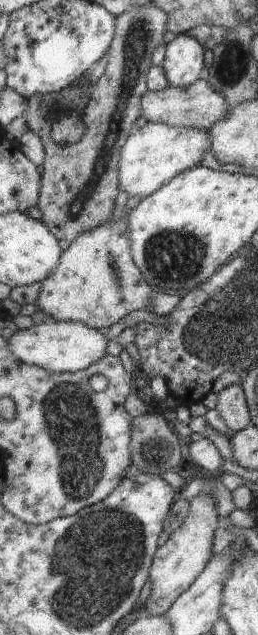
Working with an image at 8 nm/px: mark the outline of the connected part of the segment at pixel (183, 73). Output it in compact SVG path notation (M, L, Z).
M178 34L166 45L163 61L170 86L191 86L202 69L202 47L194 37Z

